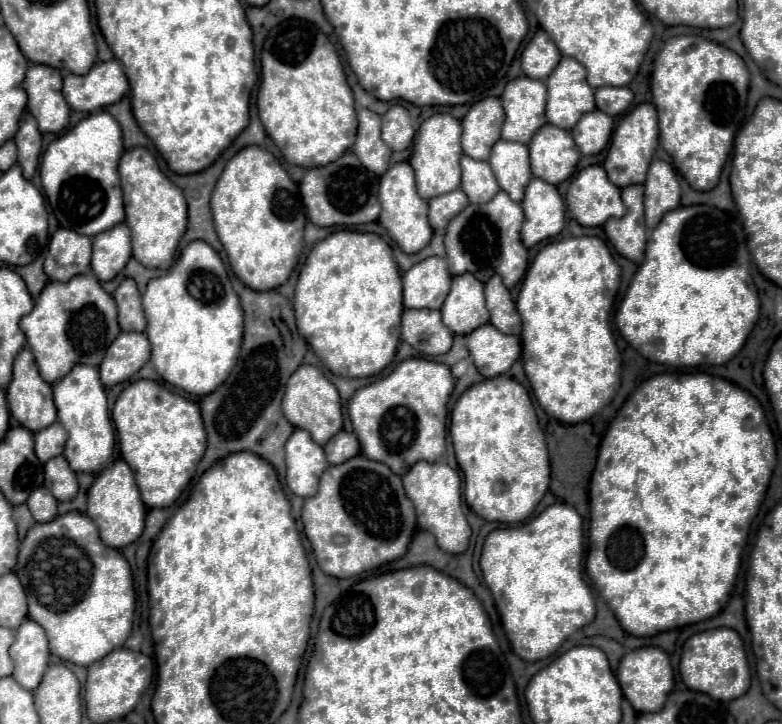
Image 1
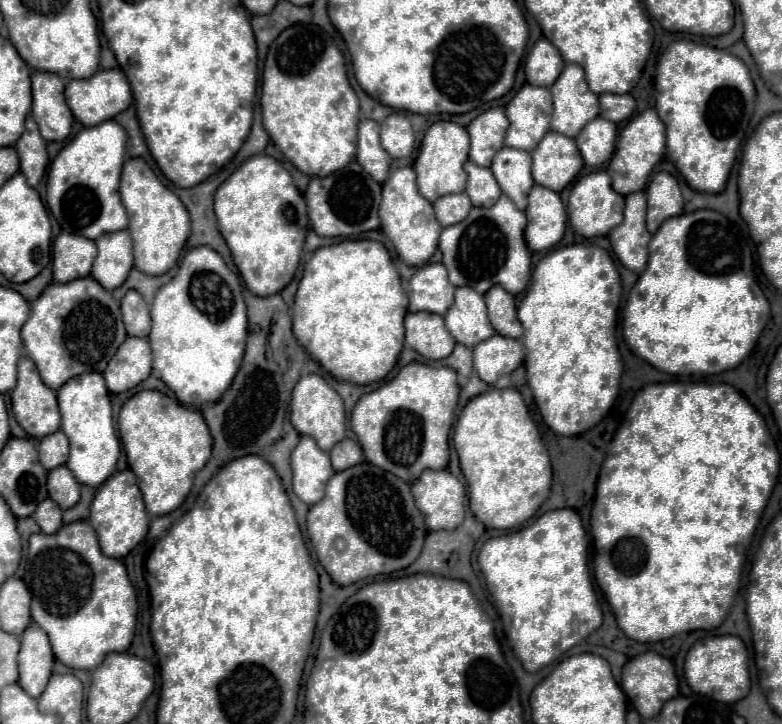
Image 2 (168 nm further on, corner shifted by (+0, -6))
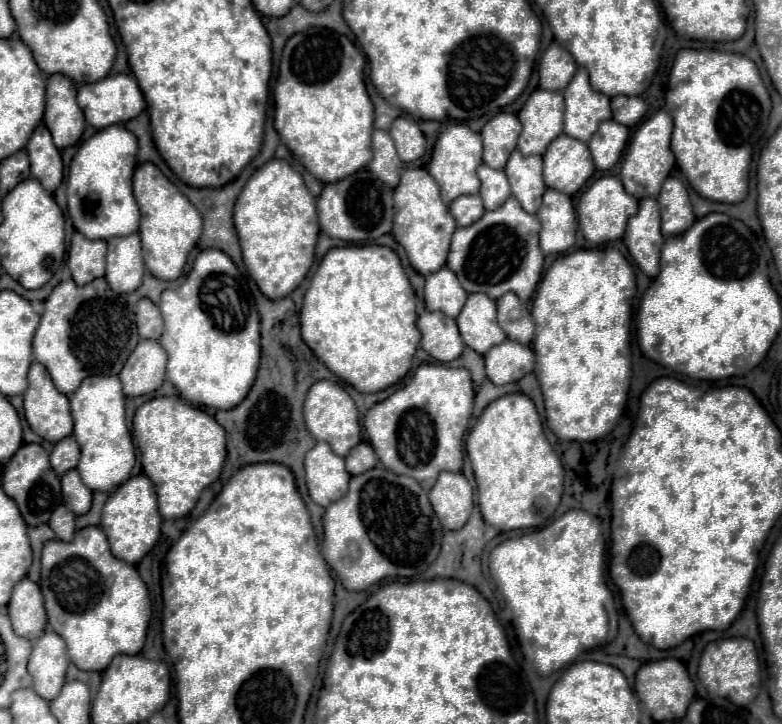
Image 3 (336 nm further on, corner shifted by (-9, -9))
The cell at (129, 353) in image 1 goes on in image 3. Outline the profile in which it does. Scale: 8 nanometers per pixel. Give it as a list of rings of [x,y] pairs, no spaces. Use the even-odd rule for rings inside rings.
[[[141,339],[119,373],[119,379],[127,397],[157,391],[165,381],[165,349],[153,339]]]

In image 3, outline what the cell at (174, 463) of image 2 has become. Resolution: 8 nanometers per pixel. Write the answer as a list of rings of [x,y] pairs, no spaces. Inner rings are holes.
[[[155,397],[147,403],[143,403],[133,417],[133,433],[137,439],[137,449],[141,453],[141,465],[143,473],[153,481],[157,501],[159,501],[159,513],[165,519],[183,519],[191,513],[195,507],[201,491],[209,487],[219,475],[221,467],[227,457],[225,449],[225,429],[205,411],[199,407],[179,399],[179,397]]]

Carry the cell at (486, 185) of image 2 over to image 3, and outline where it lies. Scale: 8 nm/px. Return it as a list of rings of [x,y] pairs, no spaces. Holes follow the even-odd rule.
[[[479,165],[477,175],[481,179],[481,184],[479,181],[479,190],[481,185],[479,195],[485,203],[485,209],[491,211],[491,209],[501,207],[501,203],[505,203],[505,199],[511,195],[505,171],[497,171],[497,169],[491,169],[487,165]]]

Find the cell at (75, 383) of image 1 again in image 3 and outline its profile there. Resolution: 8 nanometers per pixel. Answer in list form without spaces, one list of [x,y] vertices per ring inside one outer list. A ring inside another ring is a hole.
[[[97,375],[83,379],[81,387],[69,397],[75,421],[73,437],[79,443],[81,459],[77,471],[91,491],[113,491],[129,479],[135,465],[135,447],[125,419],[125,397],[117,375]]]

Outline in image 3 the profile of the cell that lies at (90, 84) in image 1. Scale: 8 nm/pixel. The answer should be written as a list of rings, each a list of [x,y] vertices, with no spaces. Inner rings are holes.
[[[115,73],[115,75],[107,75],[97,83],[85,83],[77,93],[77,103],[83,109],[87,123],[91,123],[97,129],[125,123],[137,117],[145,109],[143,93],[137,85],[137,79],[131,73]]]

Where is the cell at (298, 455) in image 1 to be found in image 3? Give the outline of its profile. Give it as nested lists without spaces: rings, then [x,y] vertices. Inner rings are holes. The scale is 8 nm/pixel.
[[[319,441],[305,455],[305,473],[309,495],[321,507],[335,503],[349,489],[351,475],[345,469],[345,459],[335,455],[329,443]]]

